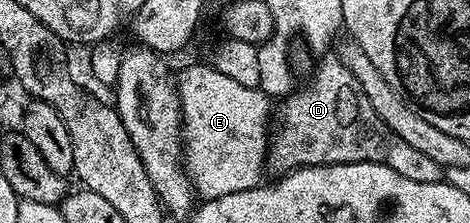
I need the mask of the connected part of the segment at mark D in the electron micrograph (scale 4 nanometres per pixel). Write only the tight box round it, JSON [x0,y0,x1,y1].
[266,57,445,182]

